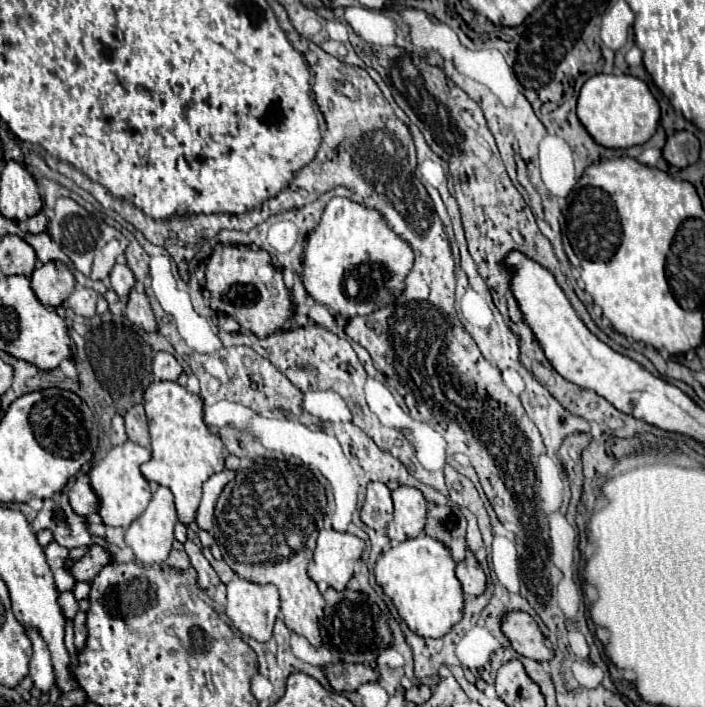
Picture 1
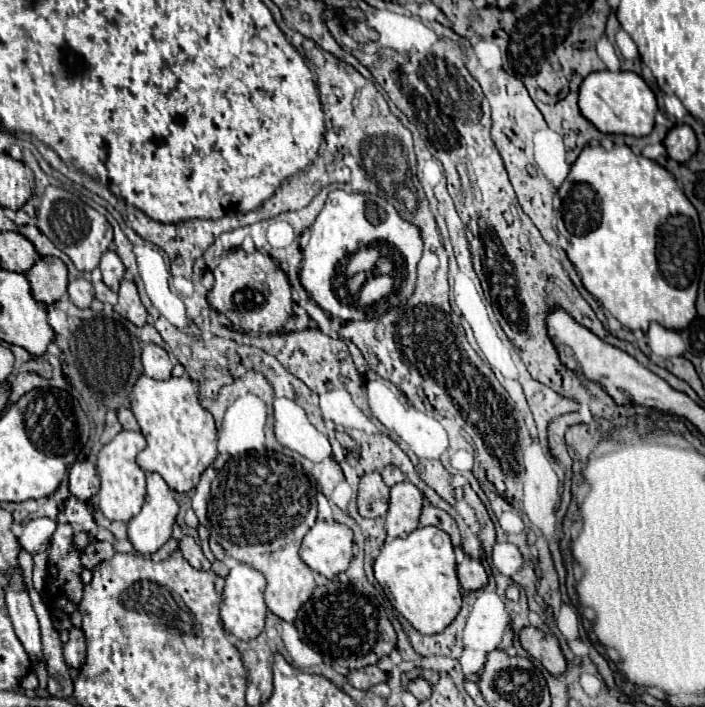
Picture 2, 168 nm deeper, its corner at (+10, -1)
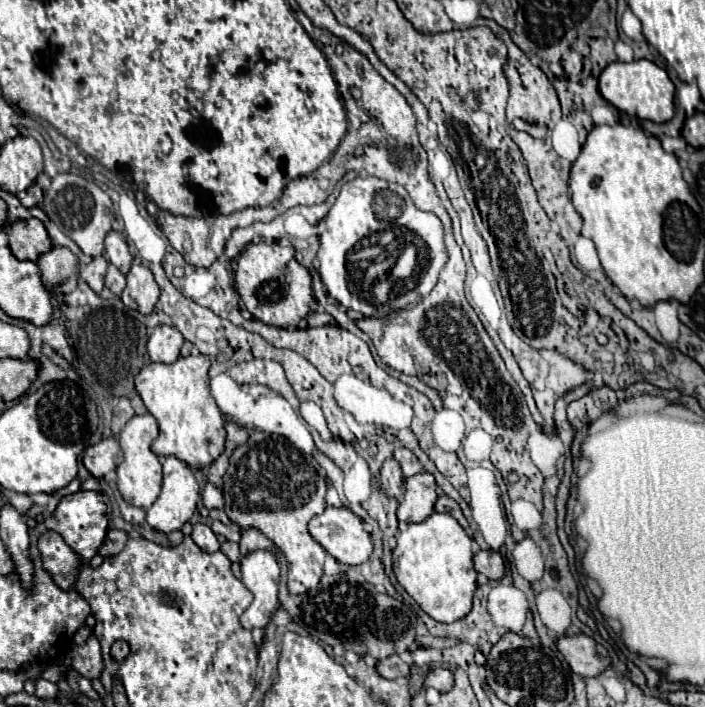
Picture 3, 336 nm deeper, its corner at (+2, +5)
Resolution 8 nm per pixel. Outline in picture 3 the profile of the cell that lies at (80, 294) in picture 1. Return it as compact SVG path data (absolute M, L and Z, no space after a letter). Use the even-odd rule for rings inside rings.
M100 256L100 258L92 258L92 262L86 264L86 266L82 266L82 270L80 270L80 278L82 278L96 294L100 294L102 288L104 288L106 266L108 266L106 258Z

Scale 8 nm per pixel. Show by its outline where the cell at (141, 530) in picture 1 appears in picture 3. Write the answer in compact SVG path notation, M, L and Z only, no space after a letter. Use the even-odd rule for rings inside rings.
M168 456L162 460L162 490L160 496L156 498L156 502L146 510L146 524L162 534L180 530L184 526L184 522L190 520L190 516L196 510L200 492L198 492L198 482L194 480L194 472L184 466L180 460Z

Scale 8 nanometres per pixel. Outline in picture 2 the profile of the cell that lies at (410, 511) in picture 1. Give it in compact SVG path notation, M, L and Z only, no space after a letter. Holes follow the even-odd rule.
M400 482L392 486L388 514L386 514L388 536L404 538L420 526L418 518L422 510L422 500L424 500L422 492L410 482Z

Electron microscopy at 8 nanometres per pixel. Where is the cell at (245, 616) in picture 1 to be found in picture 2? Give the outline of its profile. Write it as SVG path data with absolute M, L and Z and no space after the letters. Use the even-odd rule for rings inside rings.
M236 564L230 574L226 576L226 588L224 588L224 604L220 610L224 628L230 630L238 640L254 640L264 630L264 618L266 618L266 604L264 604L264 588L266 578L254 570L248 564Z

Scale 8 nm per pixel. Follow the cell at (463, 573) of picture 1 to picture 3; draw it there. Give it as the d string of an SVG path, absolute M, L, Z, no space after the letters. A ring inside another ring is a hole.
M480 550L474 554L474 568L488 580L500 580L504 576L504 560L494 550Z

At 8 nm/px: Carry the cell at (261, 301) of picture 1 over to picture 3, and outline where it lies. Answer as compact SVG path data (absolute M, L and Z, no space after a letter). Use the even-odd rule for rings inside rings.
M258 242L248 244L238 258L238 268L234 272L234 288L244 304L244 308L260 322L286 328L304 326L304 318L312 302L312 278L304 266L294 260L294 248L282 246L278 242Z

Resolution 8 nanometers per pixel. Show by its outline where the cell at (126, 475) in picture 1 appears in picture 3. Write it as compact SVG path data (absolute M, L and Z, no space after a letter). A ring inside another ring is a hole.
M144 414L144 416L134 416L124 430L118 436L124 460L120 462L120 466L116 468L116 486L118 492L122 494L126 504L138 506L138 508L150 508L152 502L158 498L160 494L160 484L162 484L162 466L156 454L152 454L150 444L156 440L158 436L158 424L154 420L154 416Z

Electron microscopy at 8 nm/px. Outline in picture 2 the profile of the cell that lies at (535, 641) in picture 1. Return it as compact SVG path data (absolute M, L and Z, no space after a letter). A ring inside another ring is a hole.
M524 628L520 634L522 646L536 658L542 662L542 666L552 674L552 676L562 676L568 668L564 652L560 648L560 642L556 636L546 636L542 630L538 628Z

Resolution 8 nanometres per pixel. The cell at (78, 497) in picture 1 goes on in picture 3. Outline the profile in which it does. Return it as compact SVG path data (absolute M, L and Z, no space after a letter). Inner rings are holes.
M104 438L98 446L90 446L84 454L86 470L98 480L104 480L110 472L114 472L120 462L122 452L116 438Z

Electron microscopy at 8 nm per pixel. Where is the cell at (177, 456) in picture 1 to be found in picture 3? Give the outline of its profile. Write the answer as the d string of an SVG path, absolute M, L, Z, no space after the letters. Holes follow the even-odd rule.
M190 354L188 358L178 358L174 364L150 362L136 376L136 390L160 426L152 452L160 458L176 456L194 472L208 468L224 452L226 440L224 418L210 394L208 368L208 356Z

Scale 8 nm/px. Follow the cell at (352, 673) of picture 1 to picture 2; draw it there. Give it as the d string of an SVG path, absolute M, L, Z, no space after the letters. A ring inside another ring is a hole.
M366 666L366 668L360 668L360 670L352 670L348 674L348 682L354 688L360 688L360 690L366 690L366 688L376 686L376 684L386 682L386 680L388 680L388 674L382 672L378 666Z

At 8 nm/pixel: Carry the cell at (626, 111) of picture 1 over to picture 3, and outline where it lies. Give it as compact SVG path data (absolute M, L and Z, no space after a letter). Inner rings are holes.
M634 60L634 62L612 62L598 80L600 94L606 102L610 102L618 112L628 116L636 116L640 120L650 122L668 122L674 116L674 84L668 78L666 70L658 68L650 60Z

